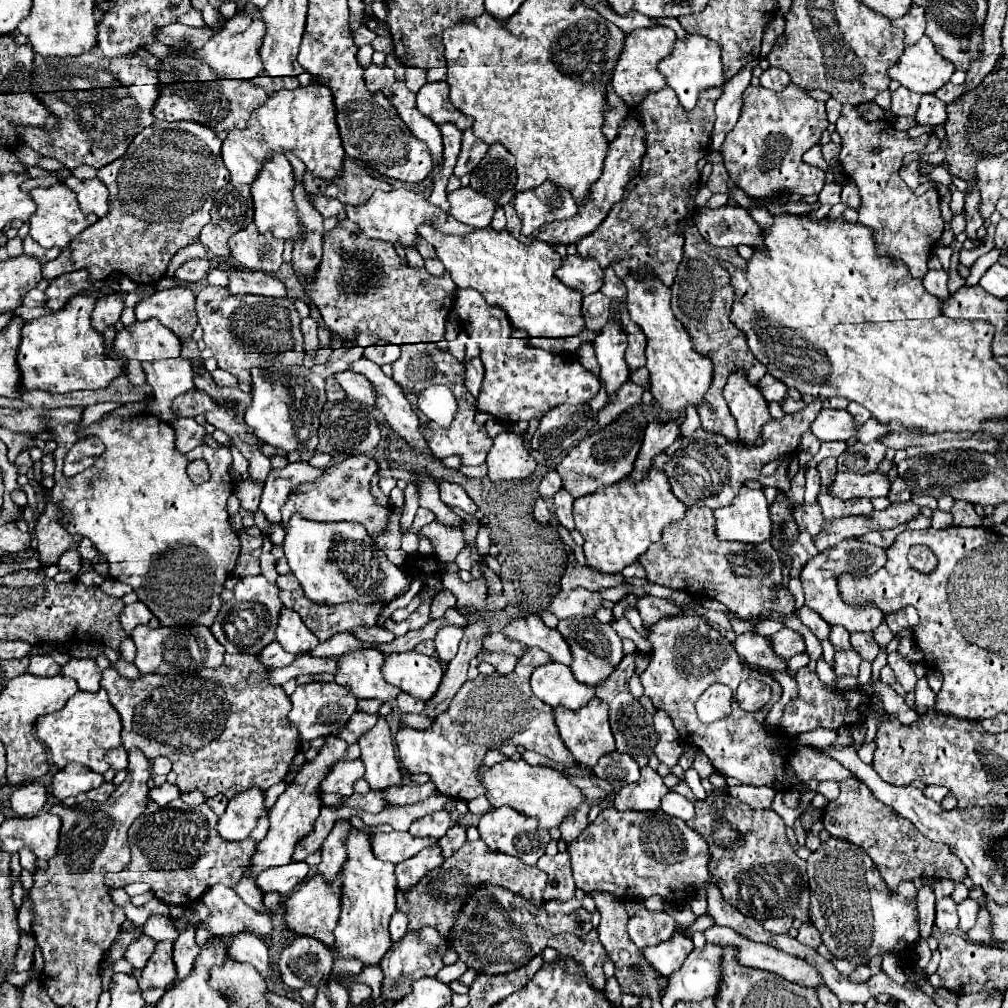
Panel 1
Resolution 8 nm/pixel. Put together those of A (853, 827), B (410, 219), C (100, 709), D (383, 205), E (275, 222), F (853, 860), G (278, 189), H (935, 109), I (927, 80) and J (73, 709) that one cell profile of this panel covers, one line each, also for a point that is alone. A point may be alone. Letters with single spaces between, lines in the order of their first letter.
A
B D
C J
E G
F
H
I

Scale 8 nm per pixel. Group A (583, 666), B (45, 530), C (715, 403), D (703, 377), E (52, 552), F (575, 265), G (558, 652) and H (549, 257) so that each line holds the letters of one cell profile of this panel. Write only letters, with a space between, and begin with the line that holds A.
A
B E
C
D
F
G
H

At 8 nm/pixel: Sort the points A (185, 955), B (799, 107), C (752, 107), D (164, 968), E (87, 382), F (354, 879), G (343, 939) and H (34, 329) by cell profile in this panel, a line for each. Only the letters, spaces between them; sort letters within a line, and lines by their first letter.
A
B C
D
E H
F G

